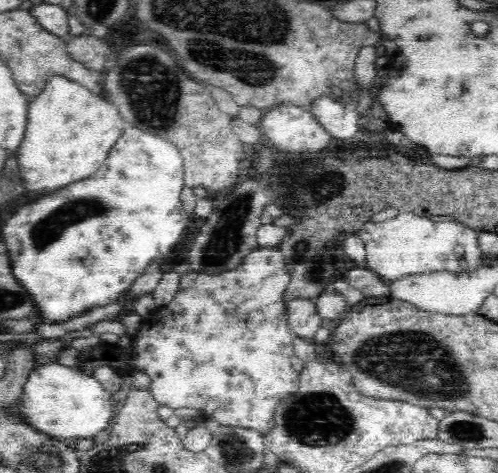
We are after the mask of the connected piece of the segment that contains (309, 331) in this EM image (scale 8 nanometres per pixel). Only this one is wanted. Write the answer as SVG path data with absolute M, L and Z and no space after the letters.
M292 299L285 301L285 320L293 336L314 341L321 327L322 318L310 299Z

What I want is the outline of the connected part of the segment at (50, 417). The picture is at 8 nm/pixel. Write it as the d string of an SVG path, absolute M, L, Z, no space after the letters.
M52 363L42 365L26 375L16 400L4 404L2 409L6 411L6 415L18 419L17 422L36 430L36 433L67 441L76 436L96 436L101 432L112 414L110 398L112 396L104 391L97 380L90 379L90 376L84 376L73 368Z

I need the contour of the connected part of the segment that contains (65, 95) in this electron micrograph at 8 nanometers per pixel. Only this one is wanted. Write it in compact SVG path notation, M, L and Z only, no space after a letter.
M60 76L52 77L46 84L46 88L42 90L42 94L29 100L26 116L28 116L26 128L18 148L18 172L24 182L22 188L26 192L42 195L94 175L103 166L114 141L120 136L121 128L124 126L124 118L114 108L114 104L110 104L108 100L104 102L100 96L96 96L85 86Z

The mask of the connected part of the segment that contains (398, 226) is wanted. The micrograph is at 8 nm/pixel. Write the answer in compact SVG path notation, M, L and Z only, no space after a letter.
M398 213L392 219L364 224L358 232L364 238L365 262L382 278L393 281L408 273L453 270L467 271L482 265L481 252L475 241L475 231L456 221L434 222L425 215Z

